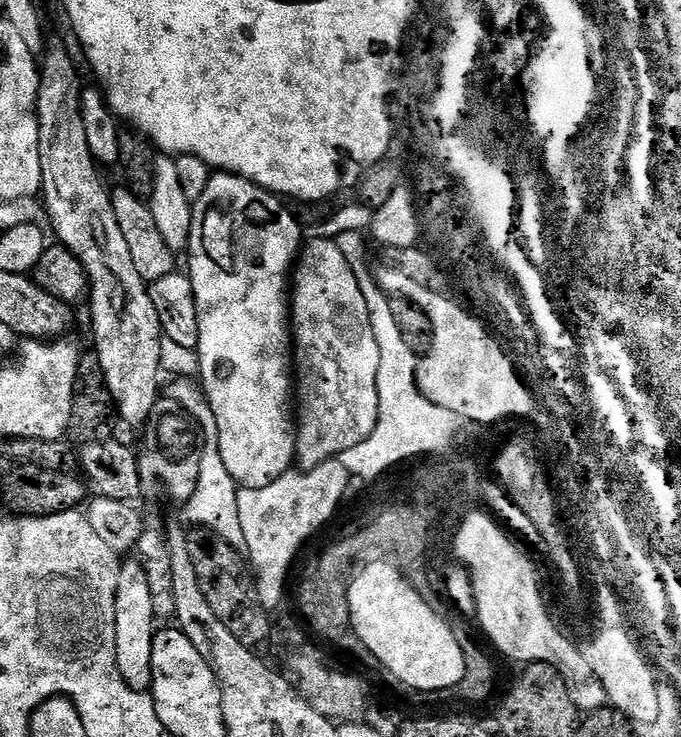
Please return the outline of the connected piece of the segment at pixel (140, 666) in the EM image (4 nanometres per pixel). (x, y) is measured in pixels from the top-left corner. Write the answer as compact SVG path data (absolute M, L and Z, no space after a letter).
M125 559L118 574L118 594L114 602L114 646L116 661L122 678L131 688L148 692L152 686L152 651L158 631L158 617L154 614L154 598L150 594L150 582L139 560Z

